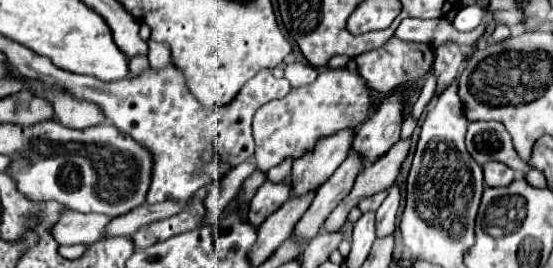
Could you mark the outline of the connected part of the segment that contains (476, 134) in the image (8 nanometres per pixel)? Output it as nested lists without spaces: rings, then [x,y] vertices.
[[[469,122],[467,150],[483,166],[489,160],[497,160],[513,168],[517,174],[527,174],[531,164],[525,162],[513,148],[511,134],[499,122]]]

